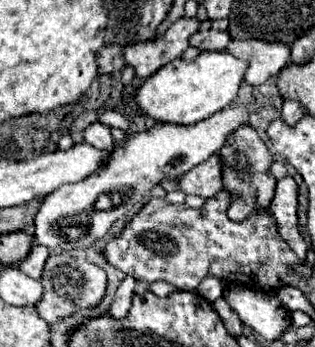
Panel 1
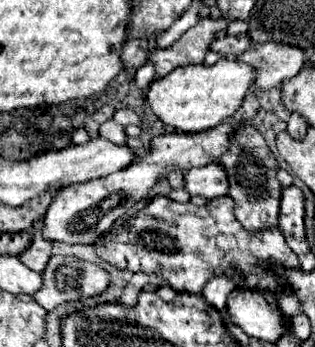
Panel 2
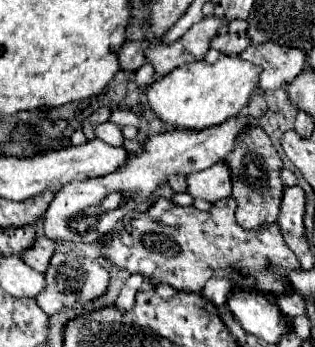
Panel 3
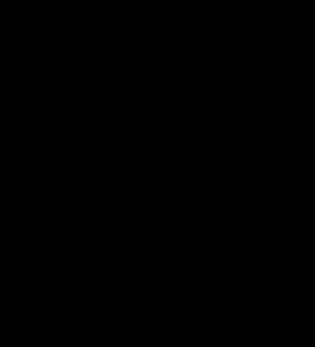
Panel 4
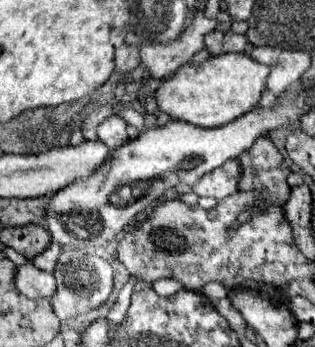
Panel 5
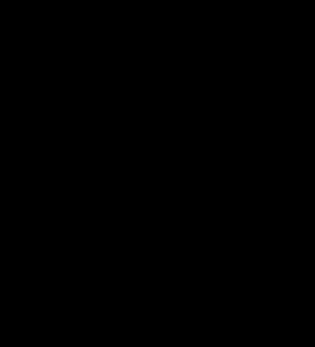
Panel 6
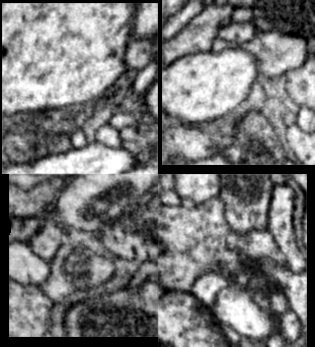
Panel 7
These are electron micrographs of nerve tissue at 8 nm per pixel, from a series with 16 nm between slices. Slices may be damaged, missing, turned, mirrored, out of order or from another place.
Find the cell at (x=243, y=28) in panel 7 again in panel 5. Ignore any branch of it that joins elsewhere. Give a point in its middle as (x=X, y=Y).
(x=217, y=43)

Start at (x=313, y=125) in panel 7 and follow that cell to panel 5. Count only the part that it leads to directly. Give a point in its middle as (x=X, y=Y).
(x=314, y=124)

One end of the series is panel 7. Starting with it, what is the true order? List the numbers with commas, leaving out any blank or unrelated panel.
7, 2, 3, 1, 5

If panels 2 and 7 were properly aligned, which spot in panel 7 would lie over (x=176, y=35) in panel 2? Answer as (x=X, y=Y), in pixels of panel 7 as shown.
(x=182, y=23)

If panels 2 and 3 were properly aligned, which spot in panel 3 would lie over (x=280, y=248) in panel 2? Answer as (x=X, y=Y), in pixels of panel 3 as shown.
(x=278, y=247)

